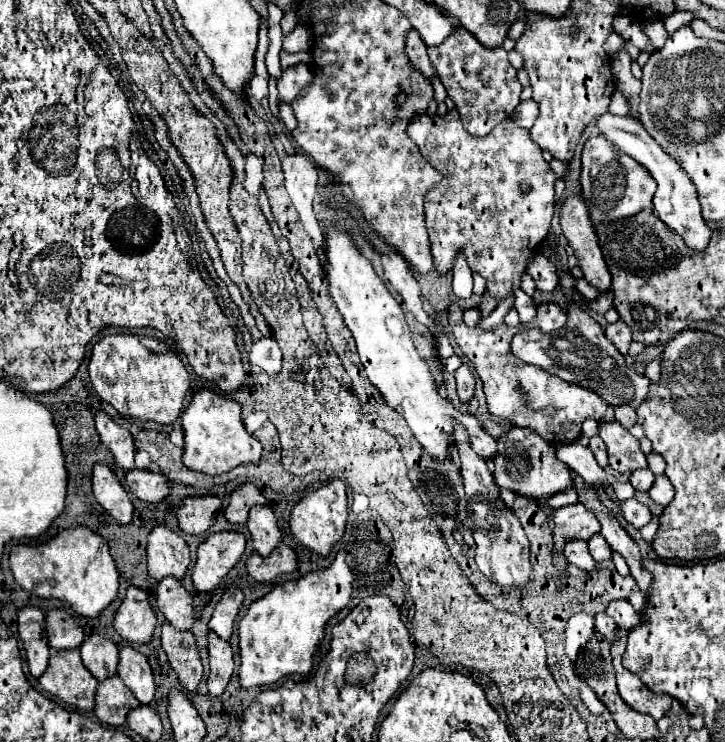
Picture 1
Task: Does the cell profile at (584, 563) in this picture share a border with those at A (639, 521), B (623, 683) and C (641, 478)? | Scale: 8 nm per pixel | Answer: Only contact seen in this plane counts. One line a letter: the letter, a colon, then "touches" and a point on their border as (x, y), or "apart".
A: apart
B: apart
C: apart

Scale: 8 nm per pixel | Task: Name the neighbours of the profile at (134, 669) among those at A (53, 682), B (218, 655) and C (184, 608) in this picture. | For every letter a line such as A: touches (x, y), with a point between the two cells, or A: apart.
A: apart
B: apart
C: apart

